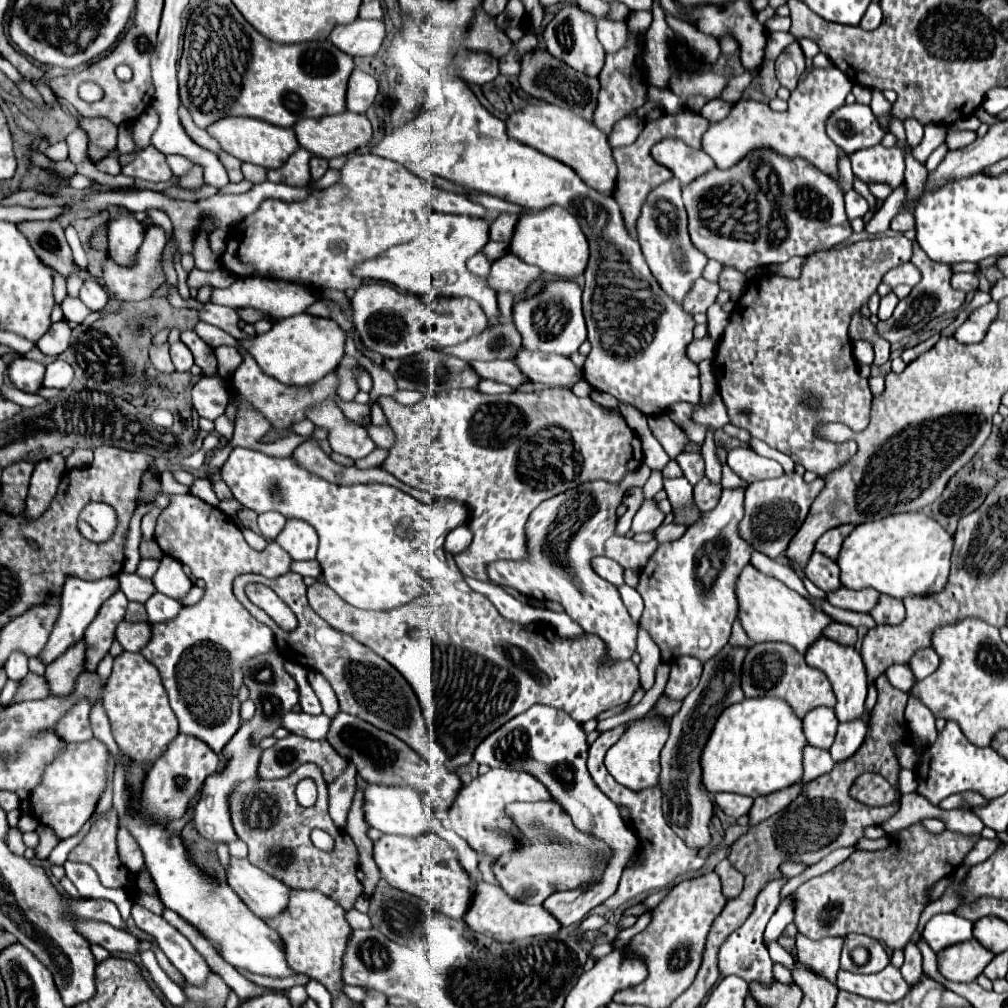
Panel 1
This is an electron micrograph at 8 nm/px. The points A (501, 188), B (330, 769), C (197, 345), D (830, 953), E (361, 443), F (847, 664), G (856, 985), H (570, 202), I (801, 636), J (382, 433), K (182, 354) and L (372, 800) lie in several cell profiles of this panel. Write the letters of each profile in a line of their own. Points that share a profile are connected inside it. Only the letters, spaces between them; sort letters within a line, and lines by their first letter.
A H
B
C
D
E
F
G
I
J
K
L

